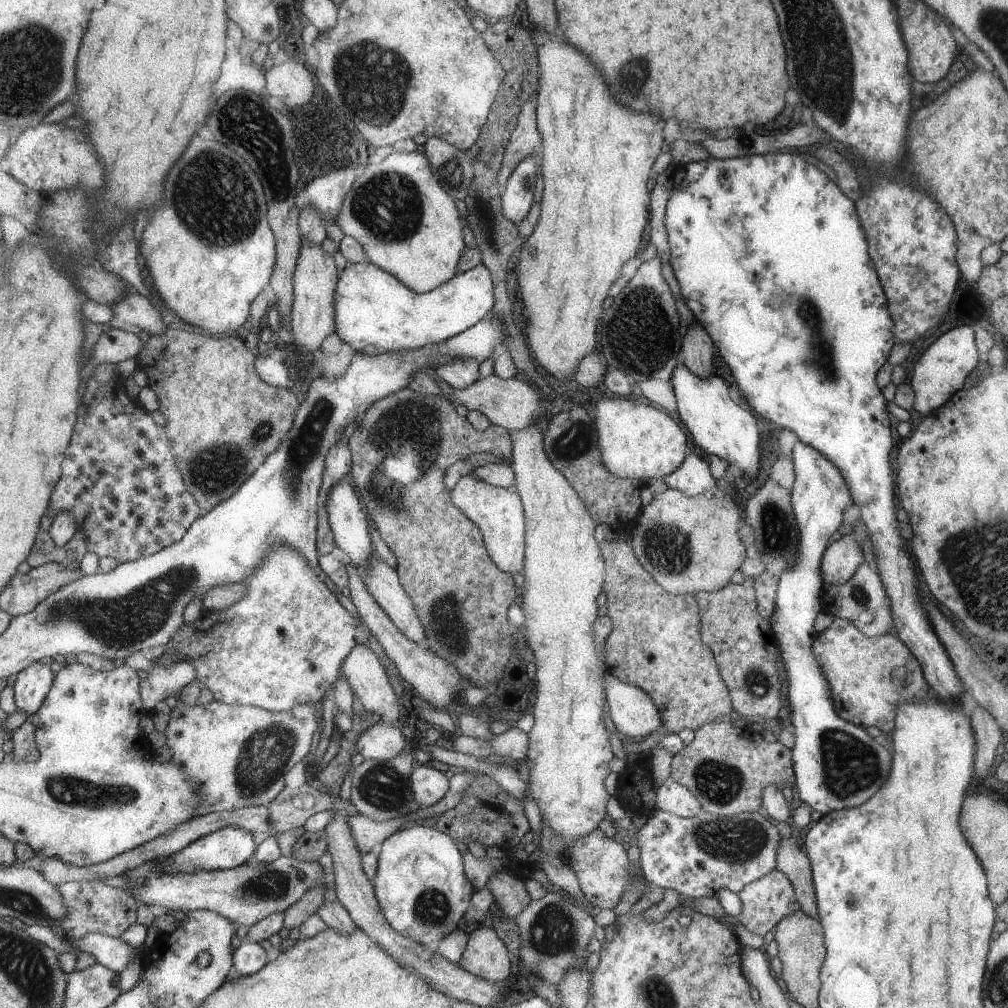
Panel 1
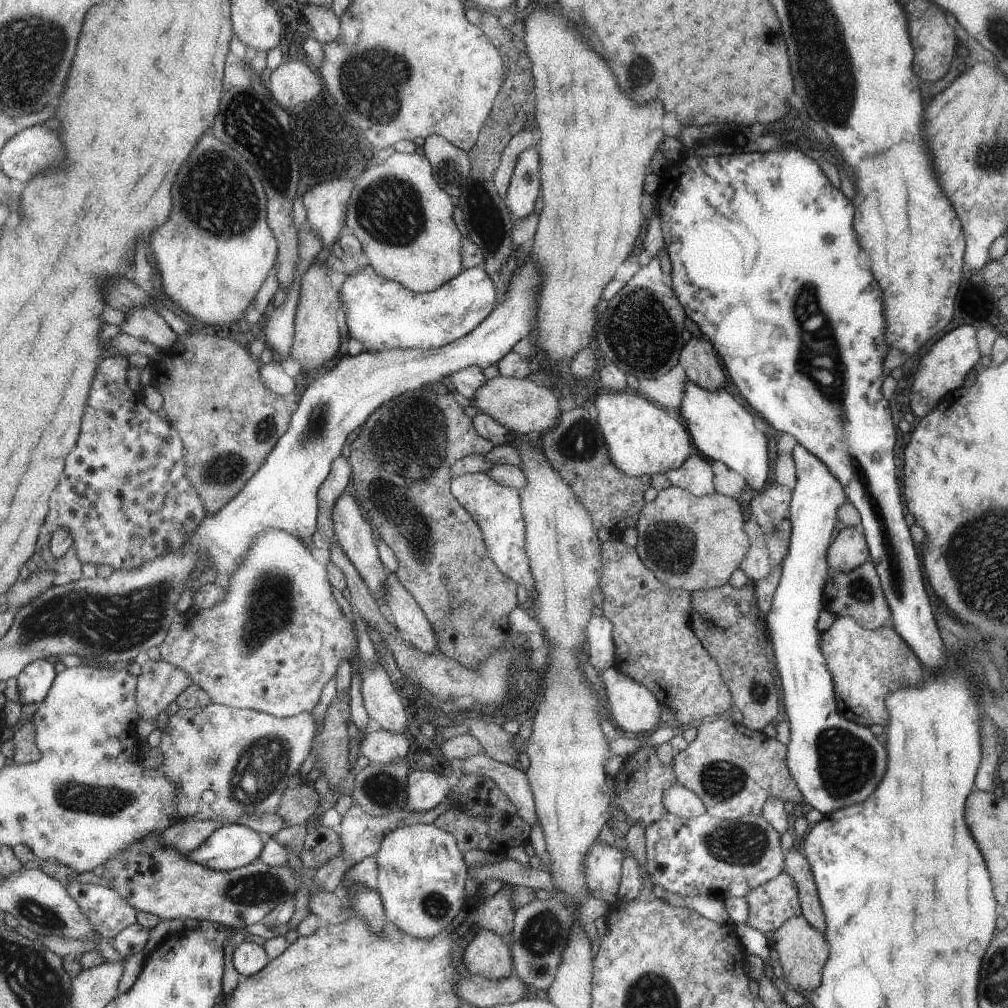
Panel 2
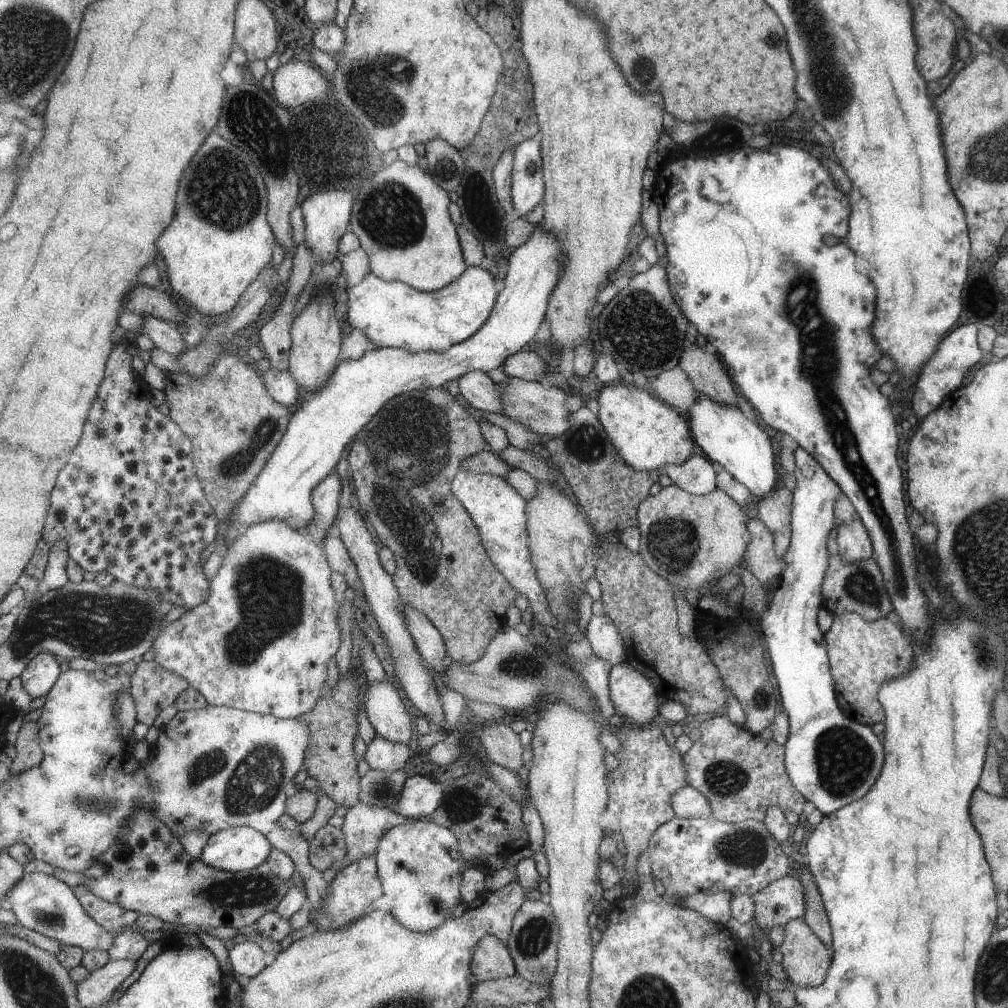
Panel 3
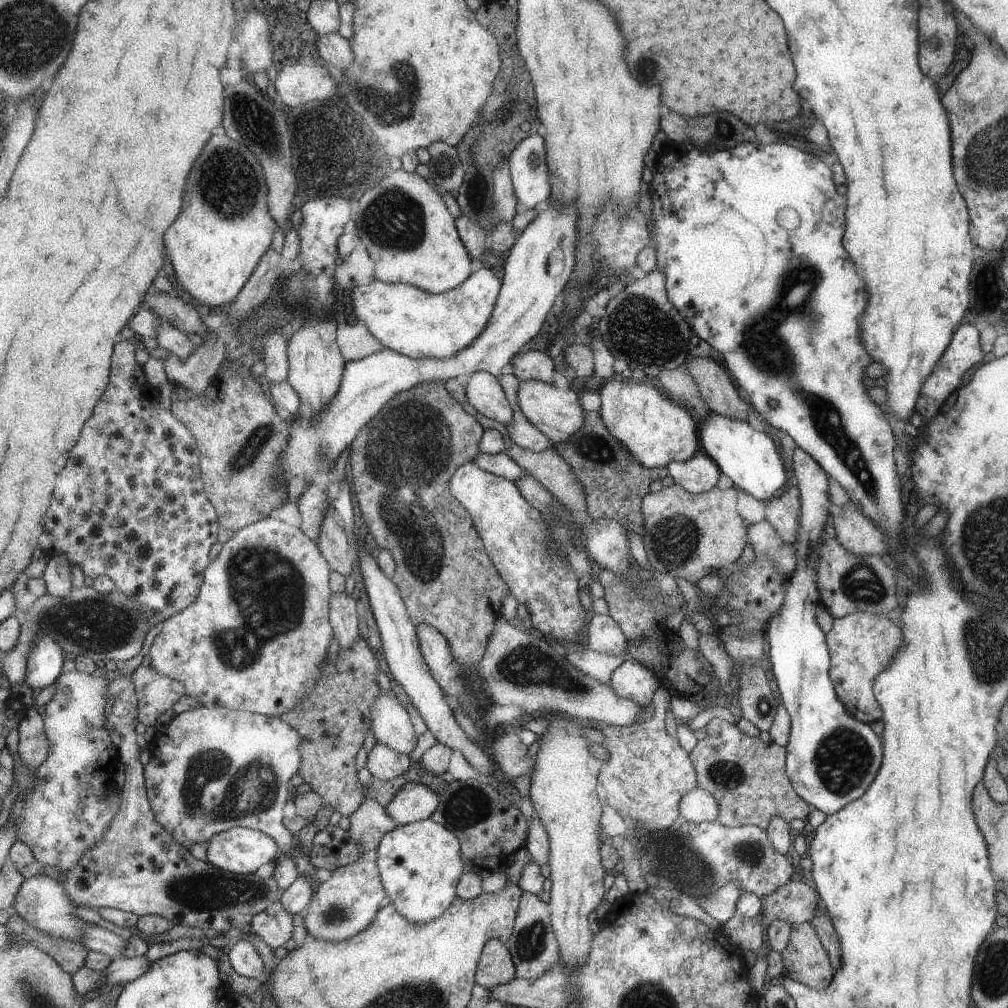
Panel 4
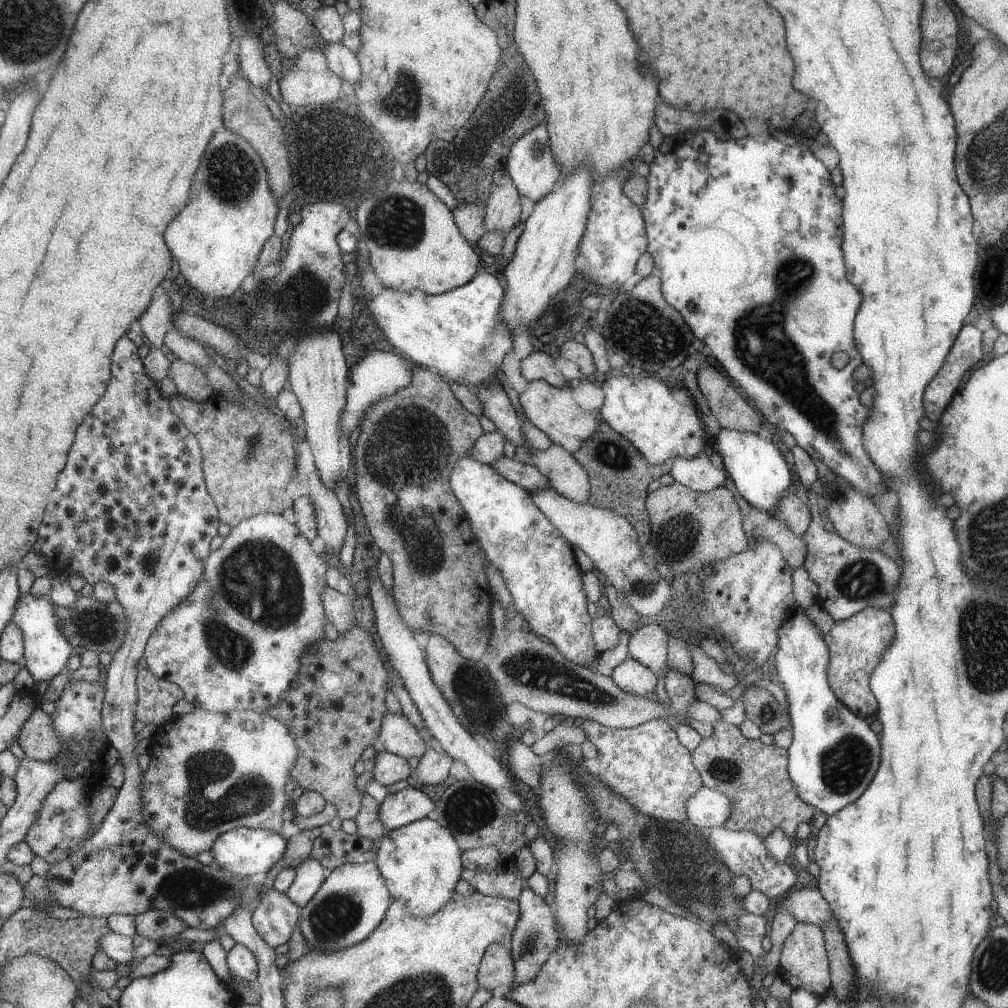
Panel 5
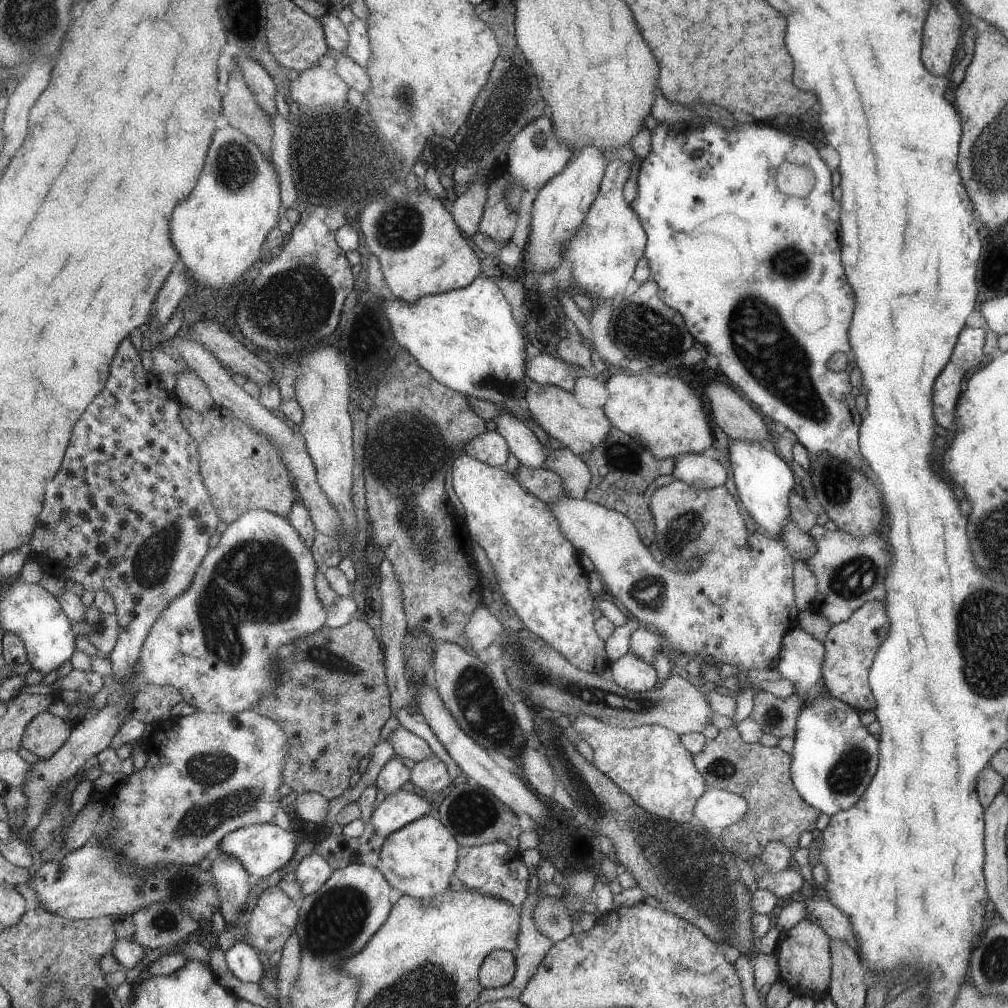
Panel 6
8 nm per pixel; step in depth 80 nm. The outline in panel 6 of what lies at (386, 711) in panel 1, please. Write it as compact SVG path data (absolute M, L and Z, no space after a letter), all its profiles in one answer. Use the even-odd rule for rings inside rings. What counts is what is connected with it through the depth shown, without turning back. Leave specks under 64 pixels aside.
M400 724L391 730L385 740L391 745L395 756L411 758L415 763L433 755L425 740L407 731Z

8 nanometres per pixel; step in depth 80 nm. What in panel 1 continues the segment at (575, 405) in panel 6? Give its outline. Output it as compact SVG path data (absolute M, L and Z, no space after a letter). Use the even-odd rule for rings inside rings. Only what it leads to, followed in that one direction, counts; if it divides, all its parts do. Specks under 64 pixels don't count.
M491 374L473 381L462 389L451 389L449 386L444 386L443 382L442 386L438 396L447 398L453 406L461 404L468 411L479 411L489 419L490 424L495 424L508 431L525 428L533 421L539 420L538 415L543 418L544 412L539 406L539 400L537 400L537 394L540 391L534 385L528 385L514 377L502 379L495 374Z

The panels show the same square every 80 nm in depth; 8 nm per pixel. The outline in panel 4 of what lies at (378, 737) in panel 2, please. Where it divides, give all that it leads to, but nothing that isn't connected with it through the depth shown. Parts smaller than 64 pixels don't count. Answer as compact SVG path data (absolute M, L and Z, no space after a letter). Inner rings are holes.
M376 741L366 754L364 766L372 777L379 780L389 780L403 774L409 766L406 754L392 751L385 744Z

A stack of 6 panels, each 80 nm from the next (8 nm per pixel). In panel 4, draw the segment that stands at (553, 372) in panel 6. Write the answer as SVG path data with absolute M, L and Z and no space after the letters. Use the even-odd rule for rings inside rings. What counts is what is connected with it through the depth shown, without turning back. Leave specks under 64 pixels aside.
M542 352L515 353L510 358L512 374L519 381L536 380L551 385L553 361Z

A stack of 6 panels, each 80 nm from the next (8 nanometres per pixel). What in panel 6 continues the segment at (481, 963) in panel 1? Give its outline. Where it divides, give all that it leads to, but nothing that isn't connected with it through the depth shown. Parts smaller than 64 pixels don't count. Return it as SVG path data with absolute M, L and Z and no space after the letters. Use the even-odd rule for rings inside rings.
M501 949L490 950L478 970L478 981L483 989L496 989L513 980L516 960L511 953Z

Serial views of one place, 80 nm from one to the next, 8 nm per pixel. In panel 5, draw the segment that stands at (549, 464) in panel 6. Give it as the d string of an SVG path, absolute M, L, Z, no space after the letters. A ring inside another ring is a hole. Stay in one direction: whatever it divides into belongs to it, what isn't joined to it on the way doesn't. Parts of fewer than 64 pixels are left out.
M552 444L546 449L535 450L519 445L514 448L512 459L534 466L560 497L577 504L587 503L589 481L586 470L561 446Z

